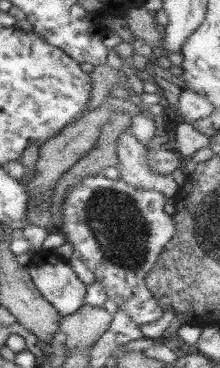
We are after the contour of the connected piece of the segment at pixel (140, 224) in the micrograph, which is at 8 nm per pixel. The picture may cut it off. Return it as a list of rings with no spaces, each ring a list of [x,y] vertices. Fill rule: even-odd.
[[[97,173],[71,184],[58,207],[60,225],[57,231],[72,245],[73,250],[79,253],[79,261],[95,276],[99,287],[103,287],[106,299],[115,303],[117,310],[124,311],[125,315],[139,326],[156,322],[163,312],[146,289],[144,281],[151,267],[154,267],[163,246],[175,233],[170,216],[163,212],[163,205],[165,196],[157,191],[131,187],[119,177],[113,180]]]

